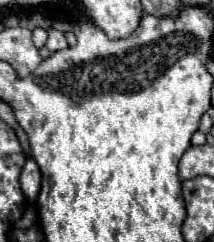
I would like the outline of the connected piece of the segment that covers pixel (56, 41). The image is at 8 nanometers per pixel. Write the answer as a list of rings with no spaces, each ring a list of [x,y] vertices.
[[[48,29],[48,43],[46,43],[46,47],[48,47],[50,51],[66,49],[68,43],[66,43],[66,39],[64,39],[64,33],[60,33],[60,31],[56,31],[56,29]]]

